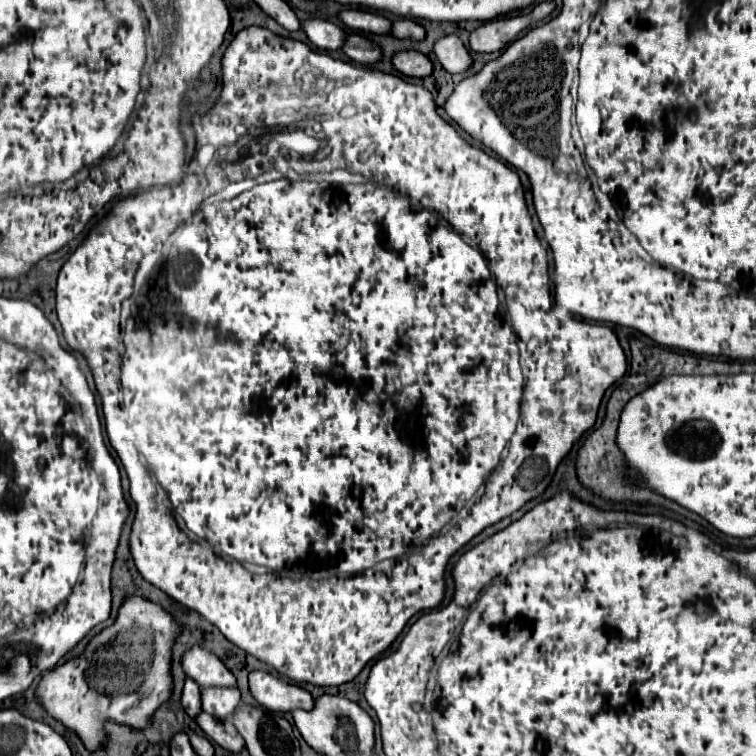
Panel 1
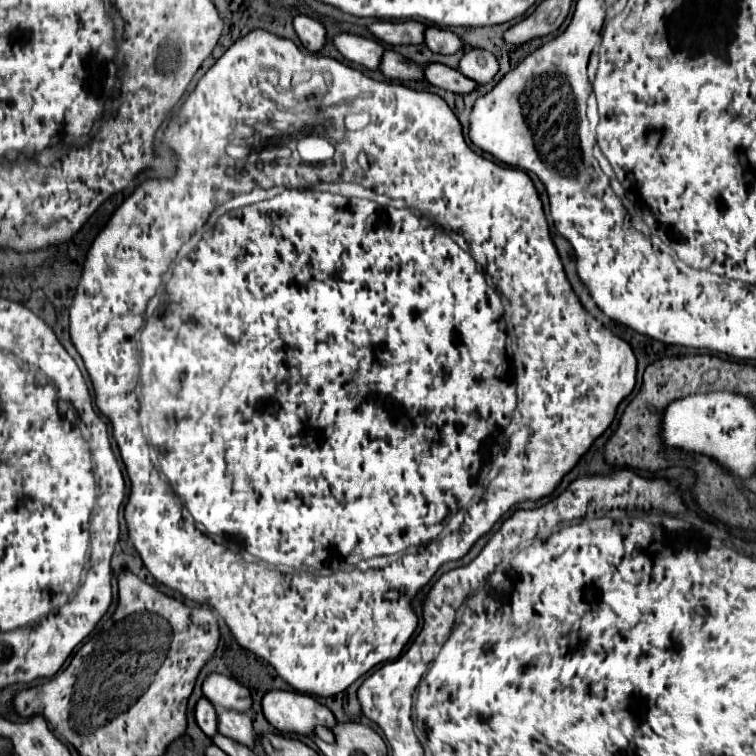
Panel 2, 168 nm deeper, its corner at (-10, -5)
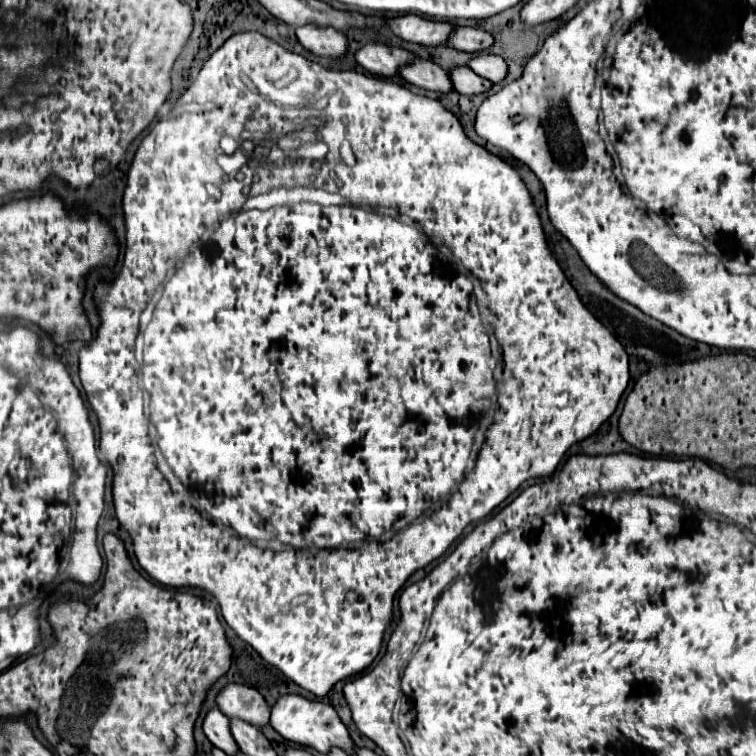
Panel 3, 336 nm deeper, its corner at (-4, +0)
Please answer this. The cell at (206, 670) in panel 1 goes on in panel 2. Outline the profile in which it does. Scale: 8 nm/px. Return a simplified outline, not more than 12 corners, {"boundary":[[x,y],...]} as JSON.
{"boundary":[[218,673],[206,677],[202,693],[218,709],[246,713],[250,691]]}

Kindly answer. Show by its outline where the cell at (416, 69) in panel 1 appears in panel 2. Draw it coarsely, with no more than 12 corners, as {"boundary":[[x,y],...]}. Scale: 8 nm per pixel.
{"boundary":[[440,63],[424,67],[426,81],[464,95],[478,83]]}

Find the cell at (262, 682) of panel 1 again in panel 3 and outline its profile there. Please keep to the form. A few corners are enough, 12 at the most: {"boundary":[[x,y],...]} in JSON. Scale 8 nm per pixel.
{"boundary":[[298,694],[280,696],[270,726],[328,754],[354,744],[336,710]]}

